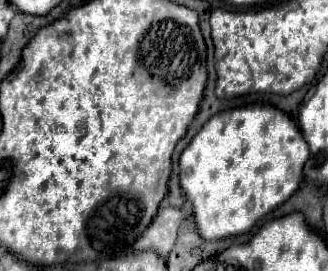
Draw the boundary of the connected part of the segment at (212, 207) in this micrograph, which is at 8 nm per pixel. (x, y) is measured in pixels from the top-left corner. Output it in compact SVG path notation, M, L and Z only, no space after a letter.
M248 105L214 115L180 155L180 187L192 205L196 231L206 241L248 233L258 219L282 205L298 189L302 167L310 155L294 119L272 105Z

